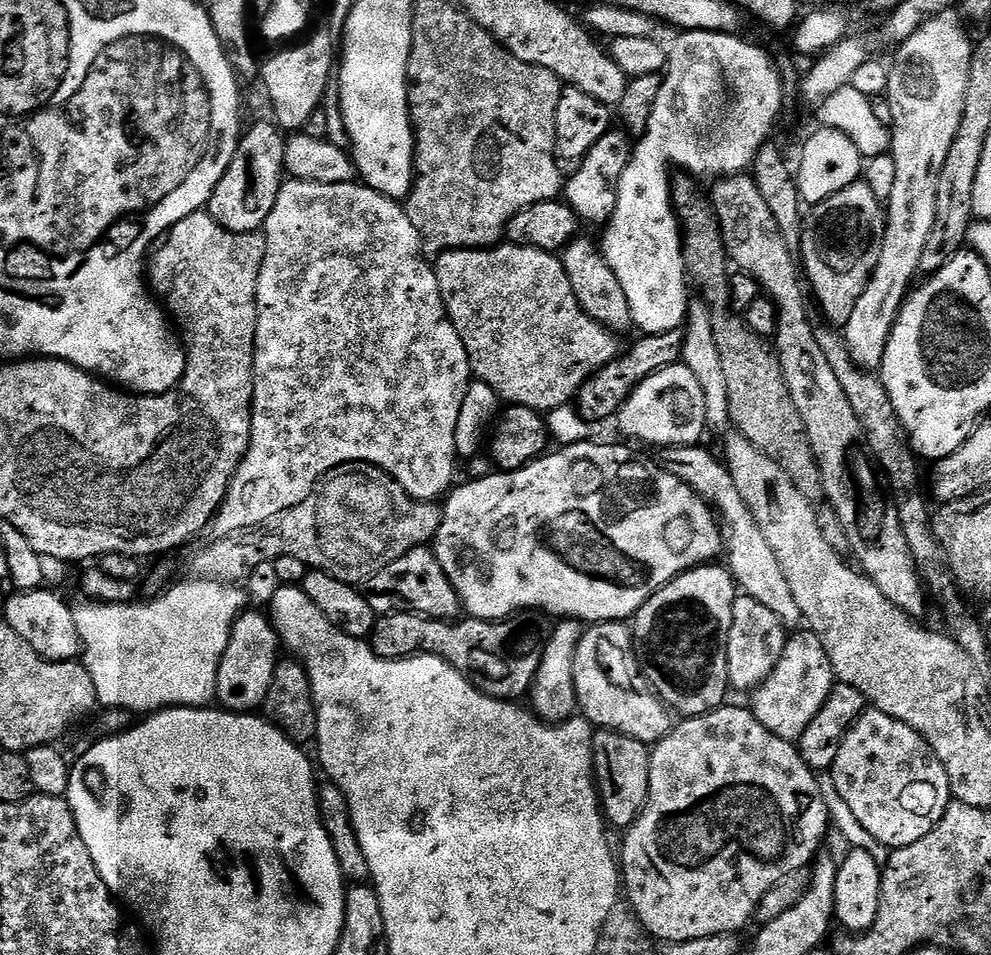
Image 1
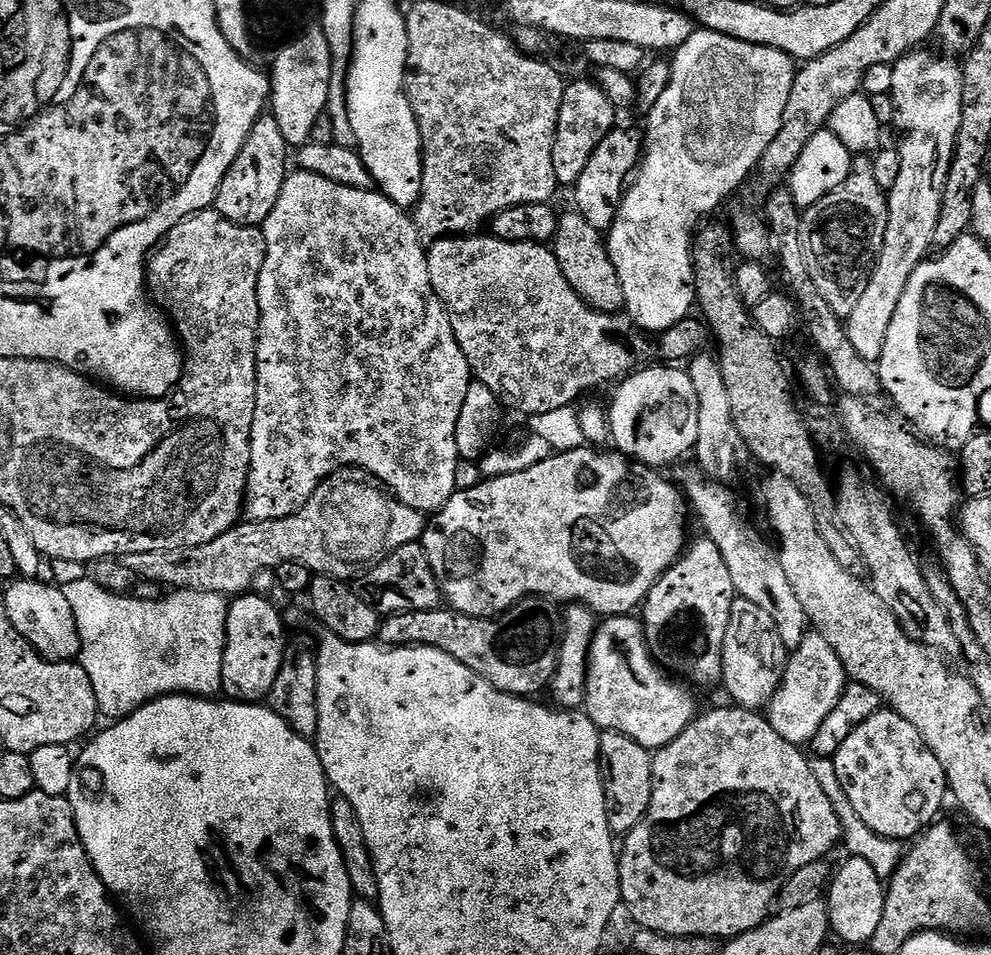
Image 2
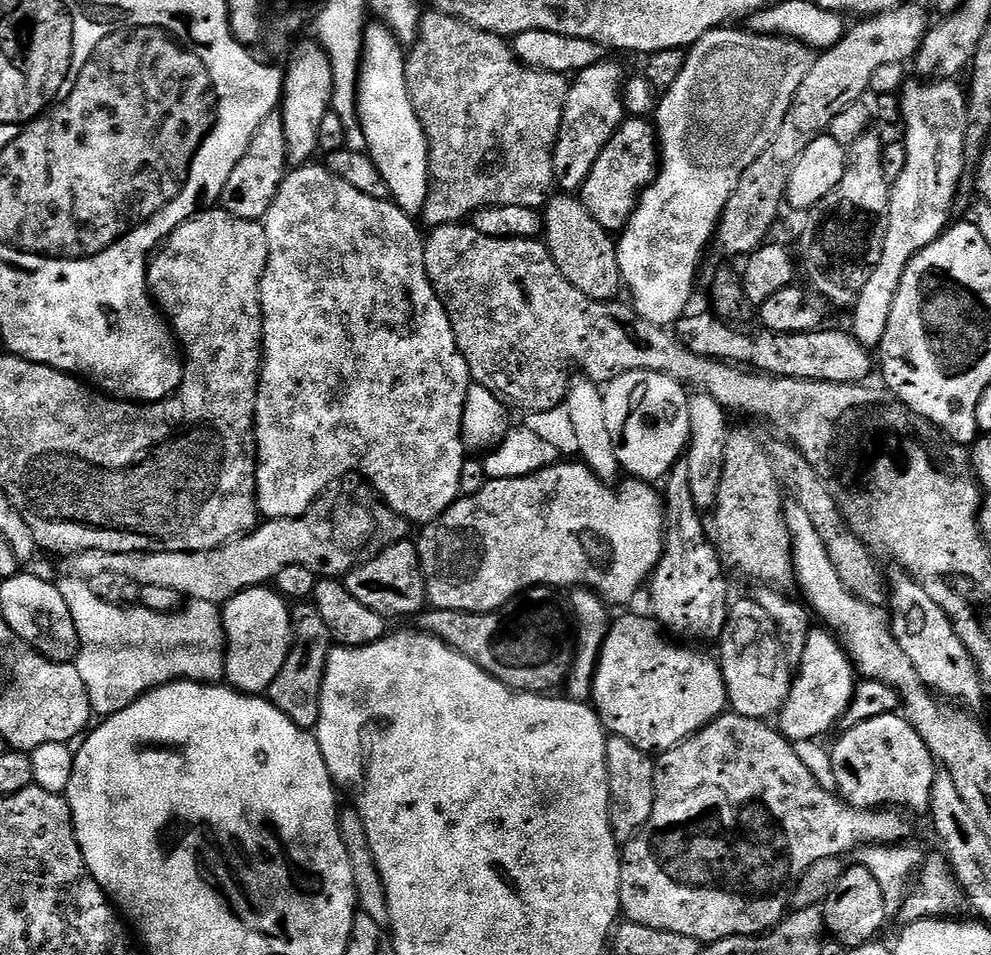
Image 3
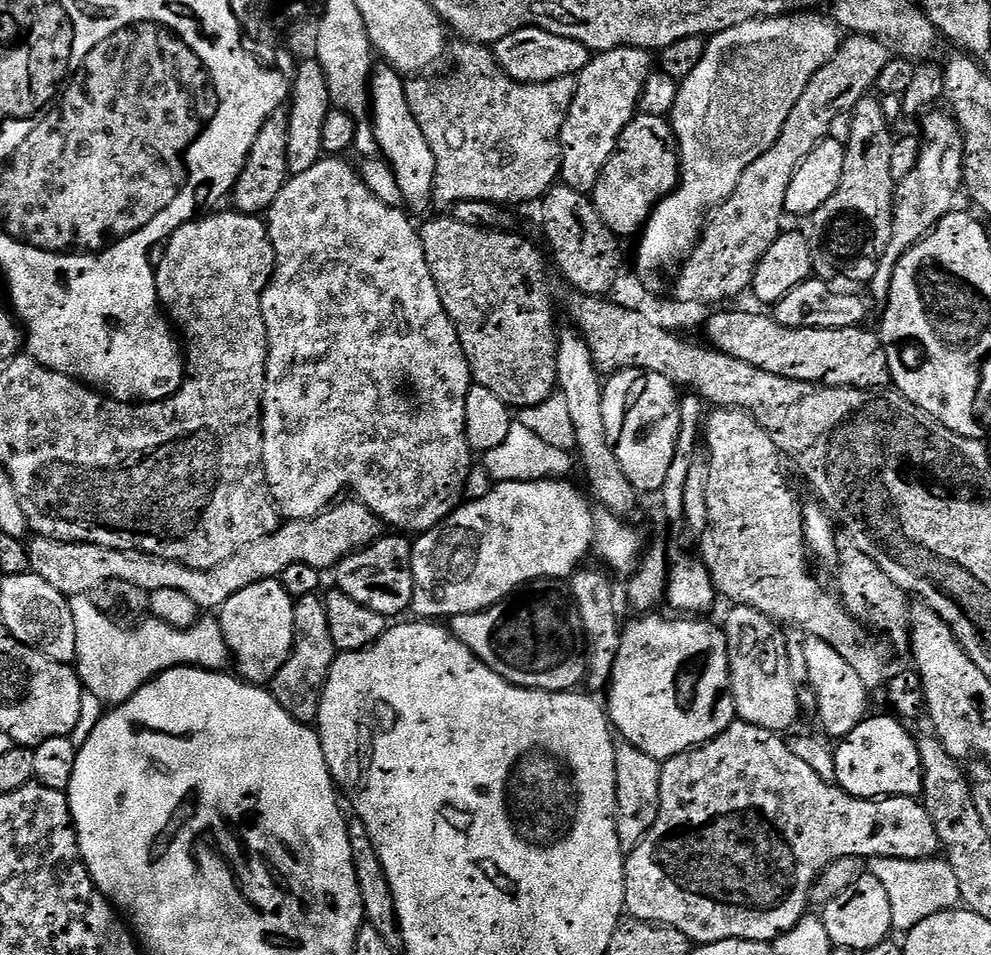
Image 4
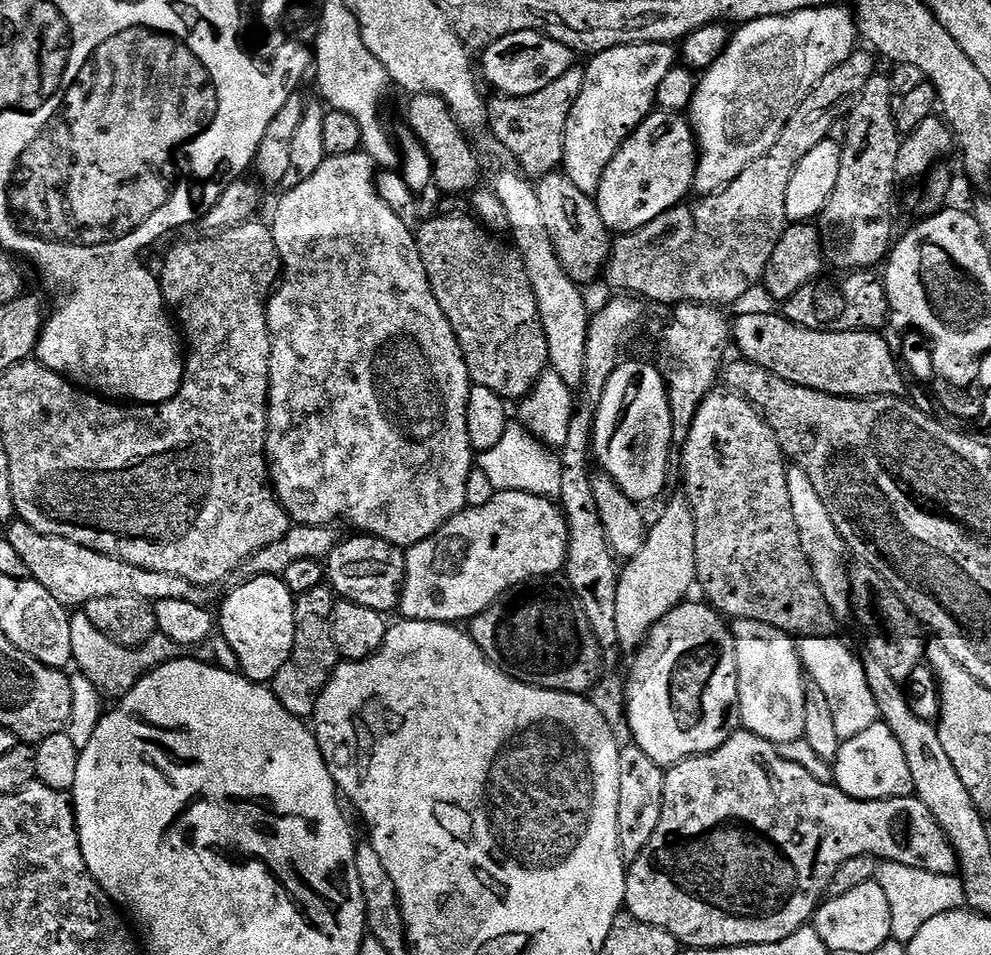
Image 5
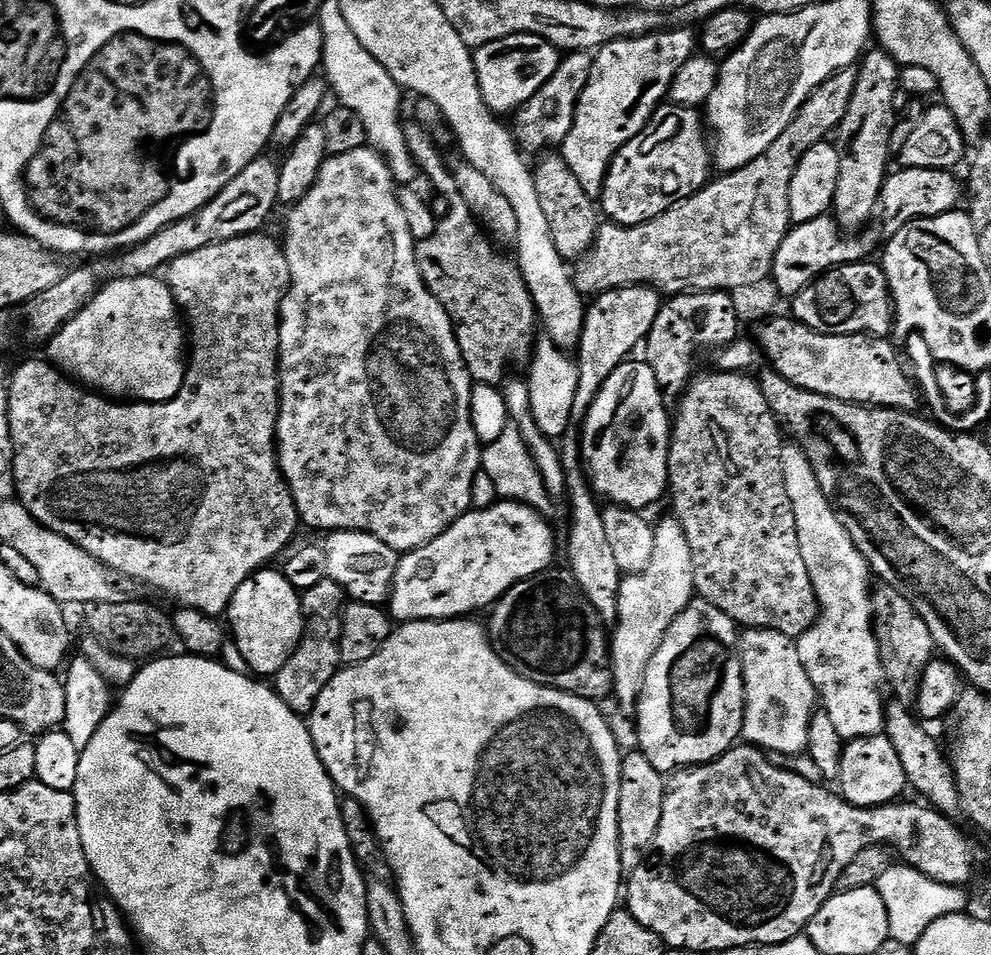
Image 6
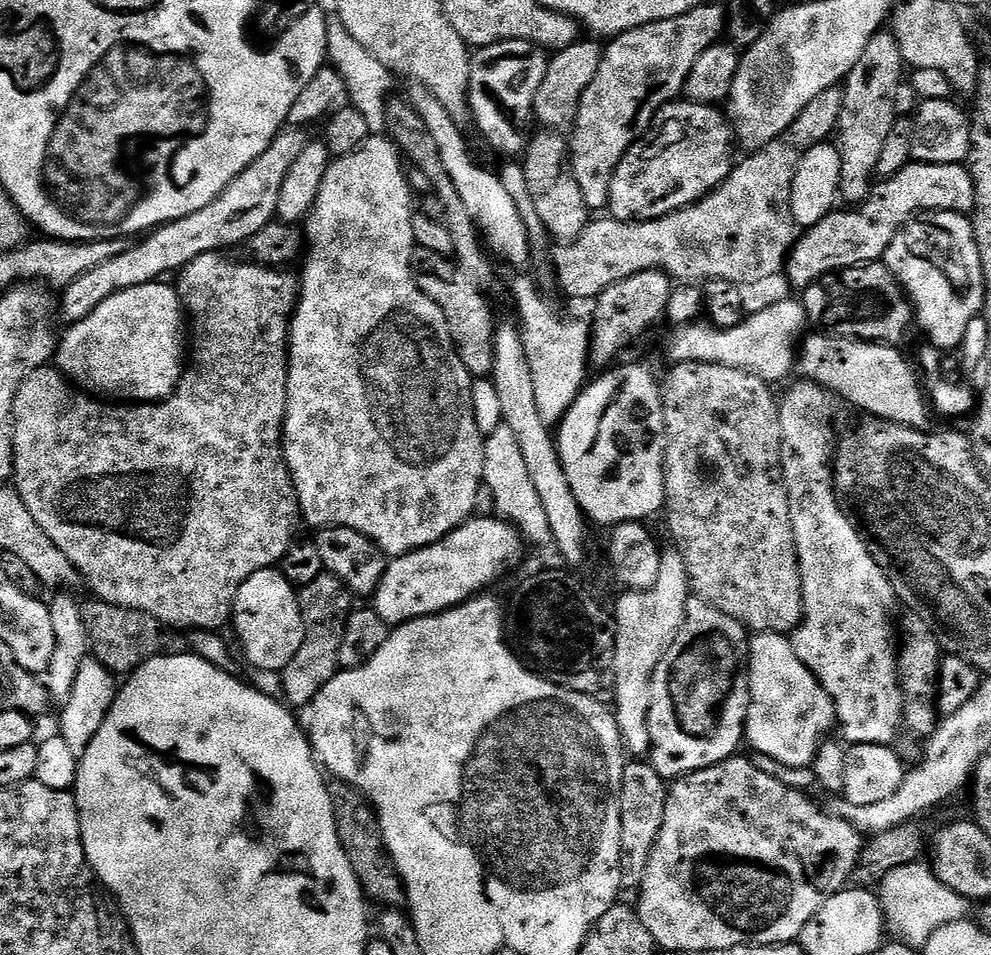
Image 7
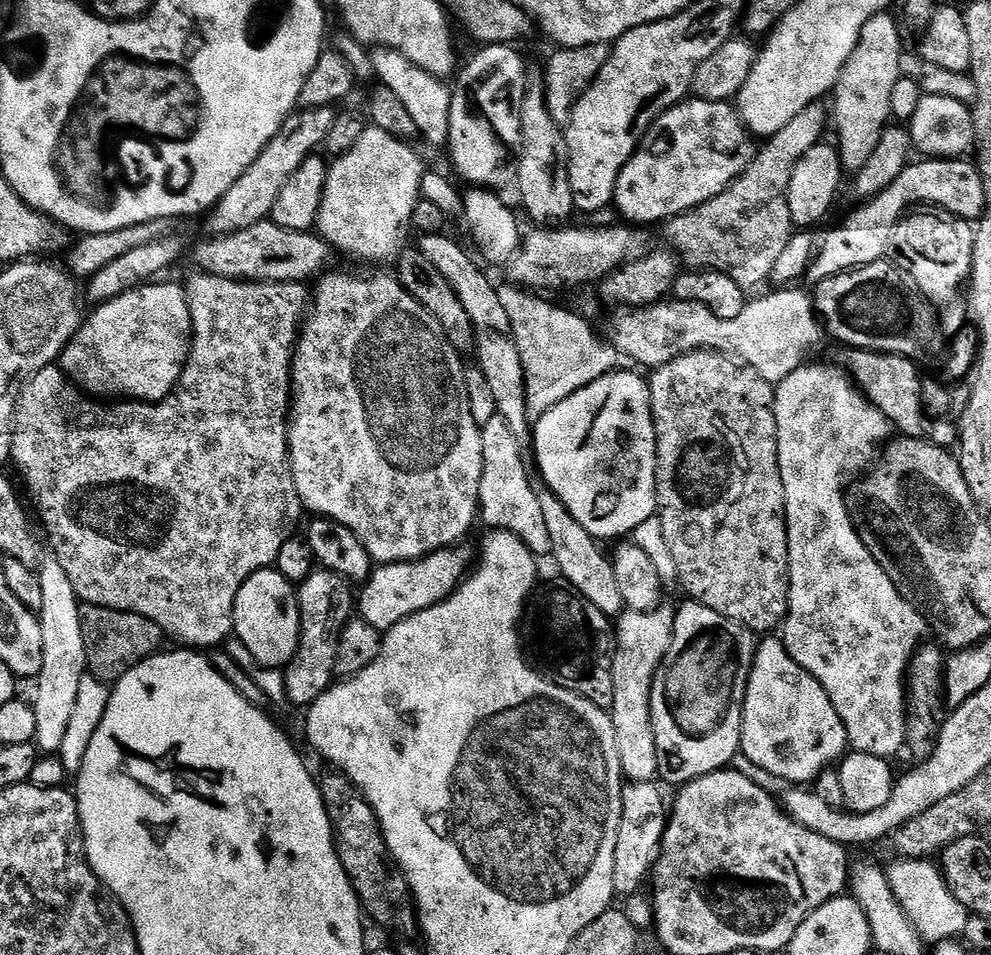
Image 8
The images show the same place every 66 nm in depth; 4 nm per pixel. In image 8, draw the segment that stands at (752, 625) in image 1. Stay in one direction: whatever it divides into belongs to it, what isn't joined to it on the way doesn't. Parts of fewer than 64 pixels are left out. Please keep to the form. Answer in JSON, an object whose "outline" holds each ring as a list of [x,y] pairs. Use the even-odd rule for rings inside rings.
{"outline":[[[761,639],[744,699],[742,756],[754,767],[789,780],[789,785],[808,786],[829,771],[849,748],[846,726],[824,687],[790,658],[783,639]]]}

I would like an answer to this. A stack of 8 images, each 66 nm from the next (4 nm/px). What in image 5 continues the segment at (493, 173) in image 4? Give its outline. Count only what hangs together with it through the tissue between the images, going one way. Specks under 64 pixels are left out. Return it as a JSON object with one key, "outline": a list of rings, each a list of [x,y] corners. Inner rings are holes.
{"outline":[[[573,66],[562,74],[550,86],[538,90],[538,94],[529,96],[504,96],[496,98],[488,109],[490,128],[496,140],[512,152],[517,160],[519,171],[529,178],[548,176],[557,171],[564,163],[564,143],[566,142],[566,118],[570,118],[570,110],[574,102],[578,102],[578,94],[582,94],[584,68]],[[429,92],[413,95],[409,100],[412,101],[408,104],[407,127],[415,134],[416,139],[423,144],[426,151],[428,151],[429,158],[432,159],[432,178],[435,191],[440,191],[440,194],[471,193],[481,183],[480,160],[472,153],[472,148],[468,145],[469,137],[464,129],[456,124],[456,119],[453,118],[451,110],[448,109],[448,103],[441,96],[435,96]]]}

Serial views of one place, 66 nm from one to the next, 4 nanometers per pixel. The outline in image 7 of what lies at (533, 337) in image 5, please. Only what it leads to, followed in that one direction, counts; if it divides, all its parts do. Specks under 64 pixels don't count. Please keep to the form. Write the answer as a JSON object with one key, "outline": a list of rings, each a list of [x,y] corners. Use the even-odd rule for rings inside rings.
{"outline":[[[392,96],[385,108],[386,132],[407,158],[413,169],[418,169],[429,177],[433,195],[441,199],[446,213],[446,223],[454,244],[454,259],[438,254],[434,250],[416,248],[412,254],[412,272],[416,275],[418,286],[430,302],[434,302],[442,310],[446,318],[446,326],[450,330],[450,338],[466,366],[466,370],[474,378],[488,378],[492,374],[492,342],[494,339],[494,323],[492,324],[492,308],[486,297],[480,293],[492,280],[492,264],[489,253],[478,235],[470,214],[466,214],[466,206],[459,197],[450,174],[442,161],[435,139],[431,137],[426,122],[413,110],[407,99]]]}

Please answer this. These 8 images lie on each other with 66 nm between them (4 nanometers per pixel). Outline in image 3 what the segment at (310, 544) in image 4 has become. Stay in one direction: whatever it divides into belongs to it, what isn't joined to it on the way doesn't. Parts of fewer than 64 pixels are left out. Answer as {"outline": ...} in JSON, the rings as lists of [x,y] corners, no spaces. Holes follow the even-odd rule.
{"outline":[[[363,478],[335,481],[298,518],[265,519],[251,532],[237,536],[221,548],[209,552],[103,552],[90,550],[67,561],[73,577],[92,581],[98,574],[114,570],[127,574],[145,589],[161,588],[177,592],[189,601],[201,600],[225,605],[242,590],[258,588],[275,581],[278,570],[285,566],[306,566],[320,578],[343,578],[360,564],[370,562],[382,550],[400,540],[409,539],[409,521],[403,520],[377,496],[371,484]]]}

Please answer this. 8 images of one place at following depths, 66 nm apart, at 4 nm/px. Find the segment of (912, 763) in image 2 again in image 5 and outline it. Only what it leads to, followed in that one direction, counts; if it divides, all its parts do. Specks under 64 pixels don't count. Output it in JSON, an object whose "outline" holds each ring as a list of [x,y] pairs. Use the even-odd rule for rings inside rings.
{"outline":[[[877,722],[874,726],[862,730],[862,734],[854,734],[854,738],[841,743],[834,765],[834,783],[850,798],[859,800],[885,800],[911,796],[914,793],[910,765],[906,762],[902,742],[894,738],[890,726],[883,722]]]}

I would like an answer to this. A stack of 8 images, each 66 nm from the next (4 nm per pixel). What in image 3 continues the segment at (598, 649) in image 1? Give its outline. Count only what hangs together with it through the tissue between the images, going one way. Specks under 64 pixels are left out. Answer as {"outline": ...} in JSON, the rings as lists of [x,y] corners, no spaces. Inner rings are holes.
{"outline":[[[624,616],[621,620],[611,621],[606,642],[600,651],[591,703],[611,735],[626,738],[626,742],[634,742],[634,746],[643,752],[659,754],[678,746],[705,728],[710,721],[724,715],[729,707],[728,691],[719,659],[713,653],[711,656],[703,652],[700,646],[679,648],[671,644],[676,642],[666,638],[655,619],[645,616]]]}

